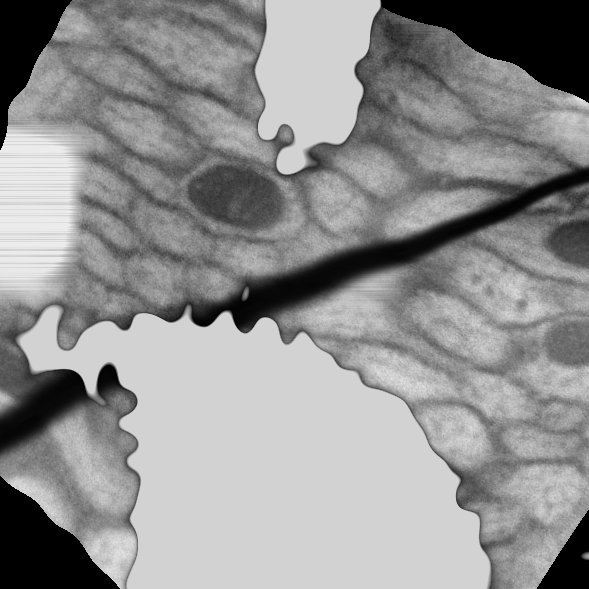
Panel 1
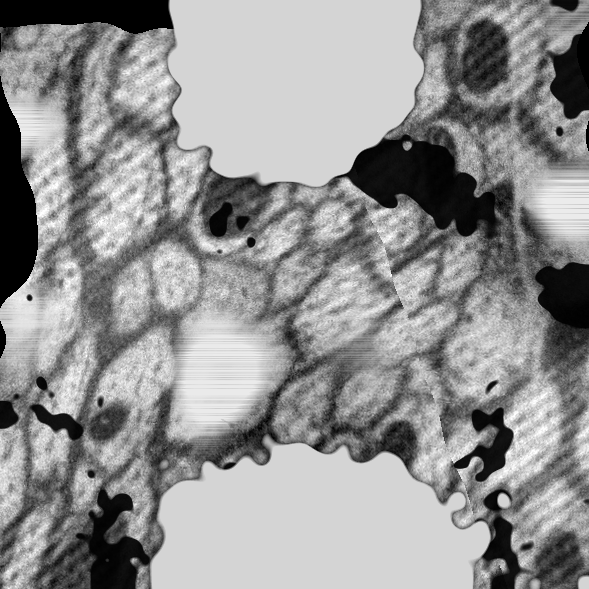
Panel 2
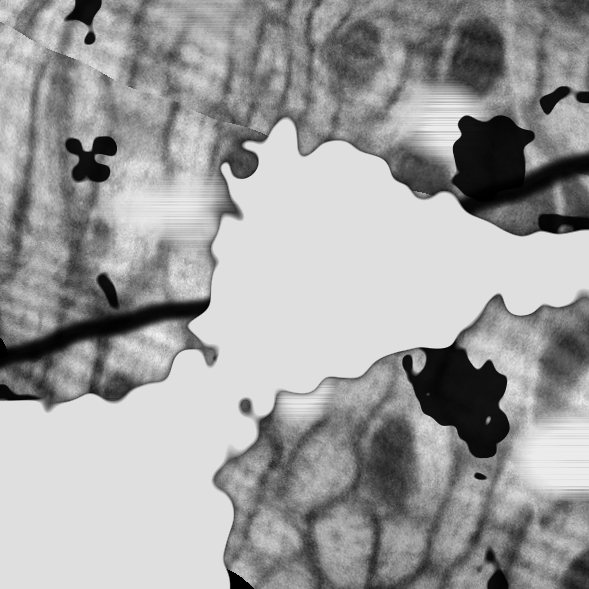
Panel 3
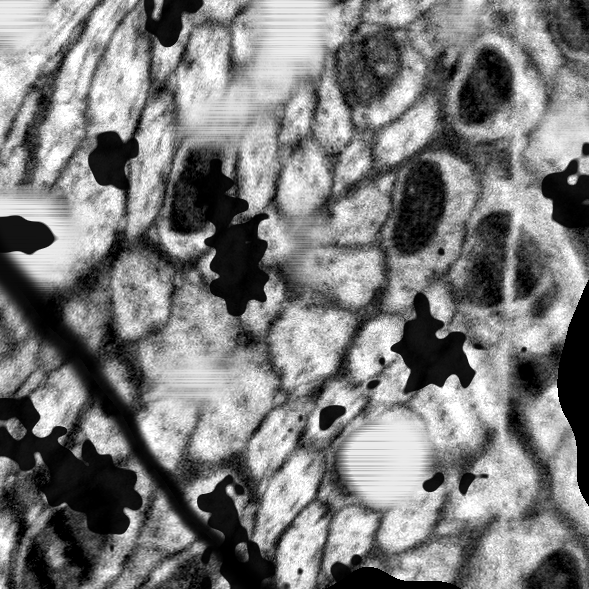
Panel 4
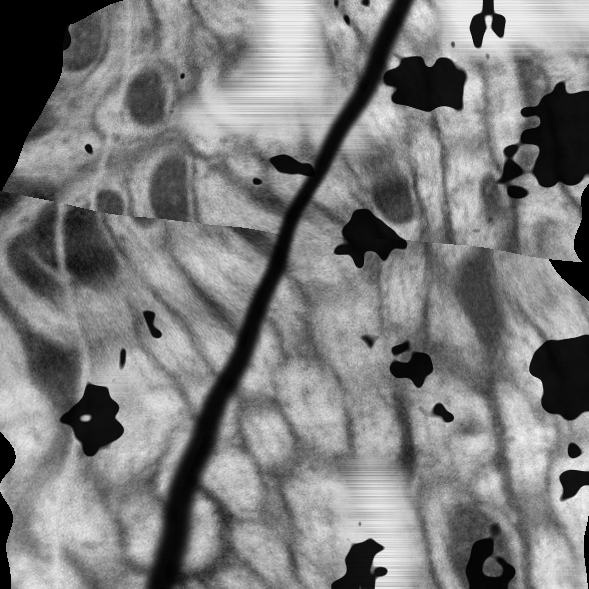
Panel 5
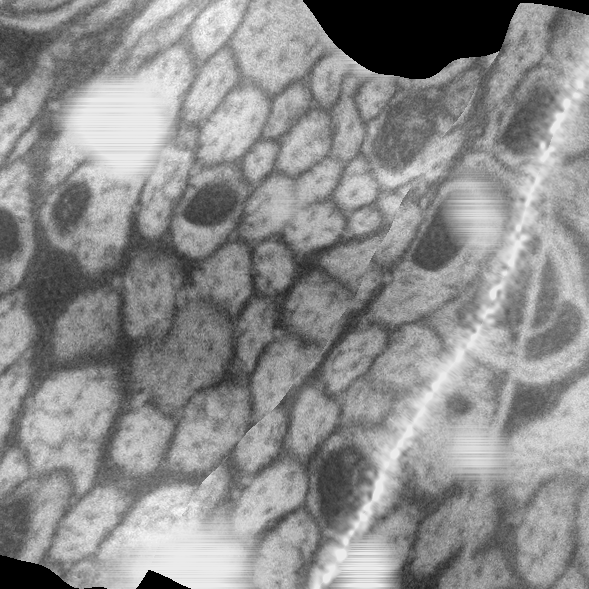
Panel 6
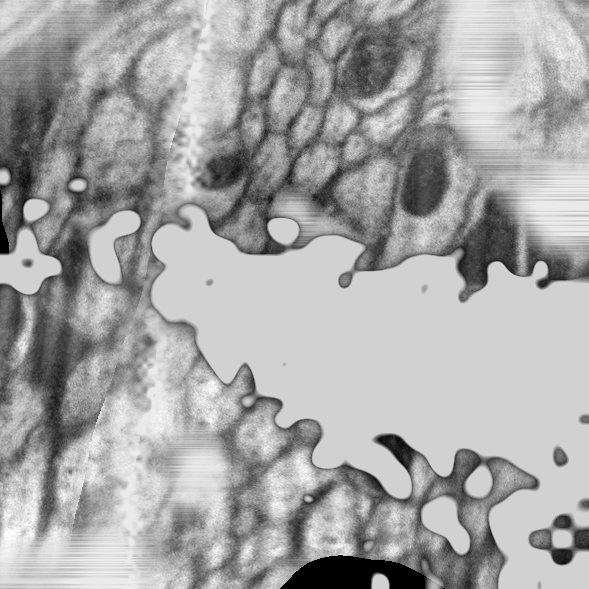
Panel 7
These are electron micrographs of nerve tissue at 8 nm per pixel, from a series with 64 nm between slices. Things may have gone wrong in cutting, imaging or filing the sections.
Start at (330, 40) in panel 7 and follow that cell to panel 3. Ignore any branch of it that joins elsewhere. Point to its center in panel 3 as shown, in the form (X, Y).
(329, 12)

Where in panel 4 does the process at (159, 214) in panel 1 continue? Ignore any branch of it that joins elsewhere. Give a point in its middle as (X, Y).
(259, 160)

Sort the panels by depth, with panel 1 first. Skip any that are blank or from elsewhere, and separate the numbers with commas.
1, 2, 3, 4, 5, 6, 7

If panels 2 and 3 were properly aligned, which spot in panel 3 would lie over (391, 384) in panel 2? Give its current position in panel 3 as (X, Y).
(389, 368)

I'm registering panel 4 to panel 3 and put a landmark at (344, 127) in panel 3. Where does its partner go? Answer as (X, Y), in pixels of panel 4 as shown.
(361, 130)

